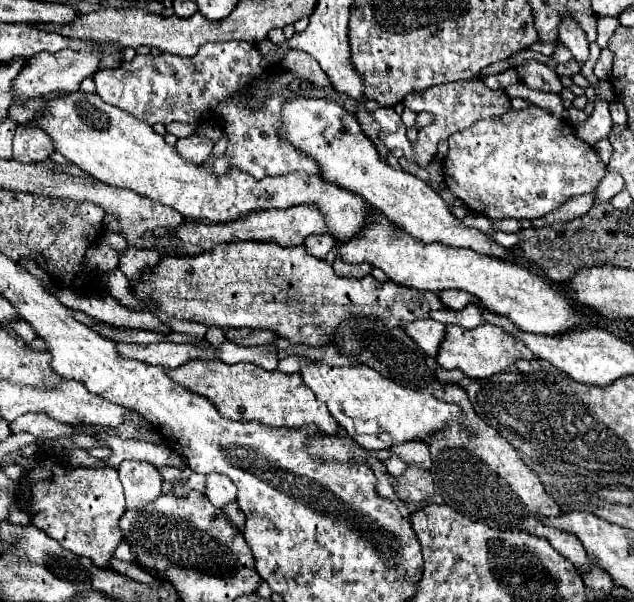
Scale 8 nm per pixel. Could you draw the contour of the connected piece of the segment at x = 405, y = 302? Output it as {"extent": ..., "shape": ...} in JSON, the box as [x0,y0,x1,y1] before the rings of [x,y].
{"extent":[132,242,444,346],"shape":[[[238,242],[238,244],[230,244],[230,246],[218,246],[214,248],[210,254],[198,254],[198,256],[182,256],[182,258],[162,258],[162,262],[150,272],[150,270],[144,270],[144,276],[140,282],[132,284],[134,286],[134,292],[140,296],[140,298],[152,298],[158,308],[168,314],[168,316],[174,316],[174,318],[186,318],[186,320],[196,320],[196,322],[202,322],[206,326],[232,326],[232,328],[268,328],[268,330],[274,330],[276,334],[280,334],[282,338],[288,338],[290,342],[300,342],[300,344],[310,344],[310,346],[328,346],[334,342],[334,336],[338,334],[338,326],[340,322],[356,316],[356,318],[376,318],[376,320],[382,320],[388,328],[402,328],[404,322],[414,322],[414,320],[422,320],[422,318],[430,318],[430,312],[432,310],[444,310],[444,304],[442,300],[436,296],[436,294],[422,294],[420,290],[410,290],[408,286],[398,286],[396,282],[378,282],[374,276],[364,276],[364,278],[344,278],[344,276],[338,276],[334,272],[334,268],[326,262],[326,260],[320,260],[320,258],[312,258],[304,246],[294,246],[294,248],[282,248],[282,246],[274,246],[274,244],[266,244],[266,242]]]}

